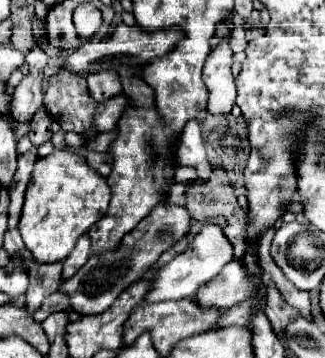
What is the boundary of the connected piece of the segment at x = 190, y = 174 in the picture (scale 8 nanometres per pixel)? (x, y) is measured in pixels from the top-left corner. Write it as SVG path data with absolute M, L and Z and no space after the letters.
M179 167L175 169L175 182L185 183L197 178L196 169L193 167Z

